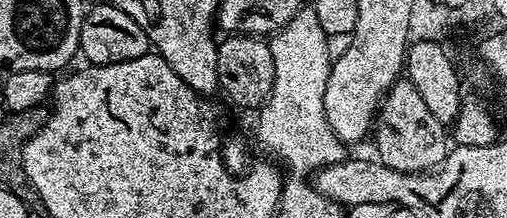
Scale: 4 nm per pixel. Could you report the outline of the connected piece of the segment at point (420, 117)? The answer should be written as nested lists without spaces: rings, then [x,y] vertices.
[[[406,78],[396,80],[379,103],[373,121],[373,140],[374,136],[379,163],[402,172],[429,172],[438,168],[449,151],[448,129],[429,114],[421,94],[417,94],[417,86]]]

